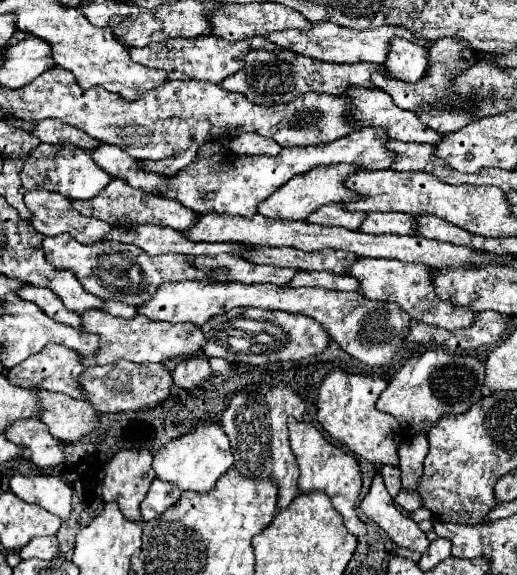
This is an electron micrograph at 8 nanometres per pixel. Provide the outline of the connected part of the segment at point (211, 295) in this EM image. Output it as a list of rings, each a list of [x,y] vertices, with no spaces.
[[[164,282],[158,286],[156,294],[138,306],[138,312],[150,320],[158,322],[192,322],[202,326],[206,320],[218,314],[226,314],[232,308],[264,308],[264,310],[284,310],[288,314],[304,314],[322,324],[332,340],[336,340],[342,350],[352,358],[368,366],[384,366],[392,360],[396,348],[404,342],[410,326],[410,316],[402,312],[400,306],[392,302],[368,300],[358,292],[336,292],[326,288],[298,288],[288,290],[274,284],[240,284],[240,282]]]

